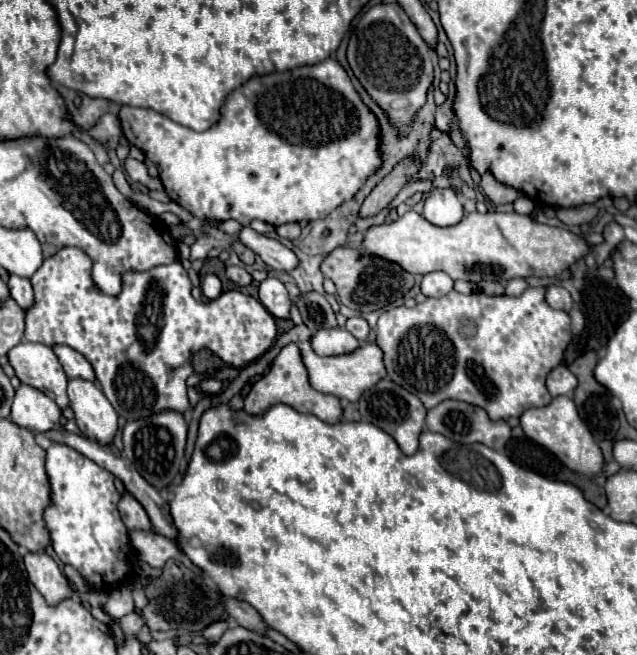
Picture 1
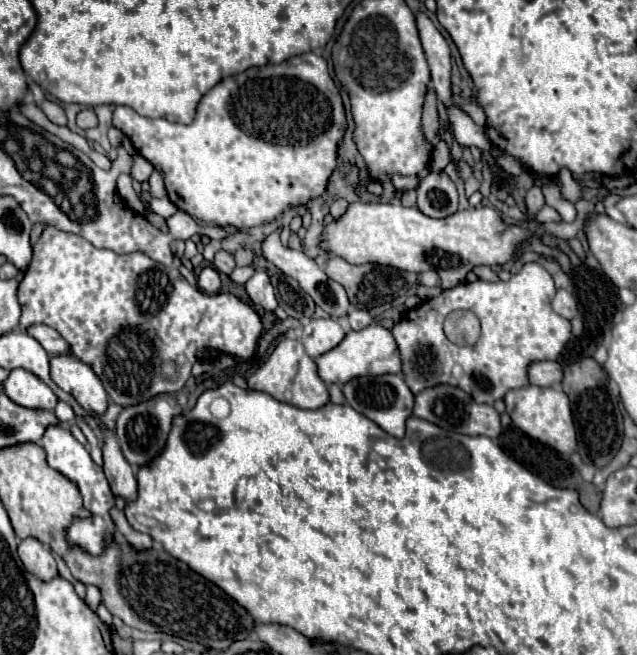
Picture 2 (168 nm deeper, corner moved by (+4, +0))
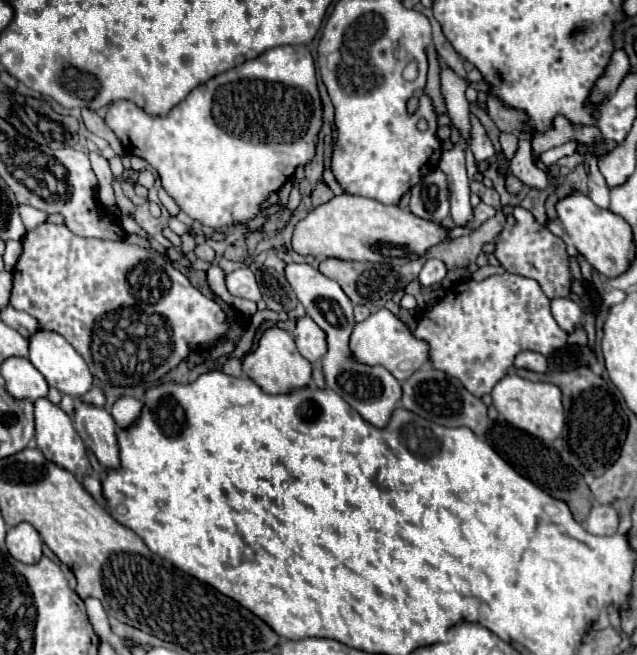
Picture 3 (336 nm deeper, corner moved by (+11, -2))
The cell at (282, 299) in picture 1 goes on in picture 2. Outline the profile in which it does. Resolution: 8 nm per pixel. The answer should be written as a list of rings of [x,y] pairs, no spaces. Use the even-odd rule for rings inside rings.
[[[256,271],[246,283],[244,283],[244,289],[248,293],[248,297],[260,305],[262,309],[266,311],[274,311],[278,301],[276,301],[276,295],[274,295],[274,289],[270,285],[270,279],[266,275],[266,271]]]

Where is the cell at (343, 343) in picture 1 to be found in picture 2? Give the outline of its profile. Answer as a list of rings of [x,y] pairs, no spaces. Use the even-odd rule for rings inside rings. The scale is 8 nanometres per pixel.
[[[310,319],[302,333],[302,345],[310,357],[320,357],[344,339],[344,329],[334,319]]]

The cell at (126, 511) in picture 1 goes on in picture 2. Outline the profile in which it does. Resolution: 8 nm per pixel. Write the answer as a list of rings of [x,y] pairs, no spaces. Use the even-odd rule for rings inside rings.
[[[98,423],[98,429],[102,433],[102,455],[104,455],[104,473],[108,477],[108,483],[112,487],[114,495],[120,495],[124,501],[134,501],[138,495],[136,489],[136,477],[132,465],[124,461],[124,455],[120,453],[120,445],[116,441],[114,431]]]

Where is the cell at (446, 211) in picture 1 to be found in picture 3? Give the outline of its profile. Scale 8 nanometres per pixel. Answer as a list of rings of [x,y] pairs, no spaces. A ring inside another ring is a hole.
[[[431,171],[411,189],[409,209],[429,221],[443,221],[449,215],[449,189],[443,171]]]

